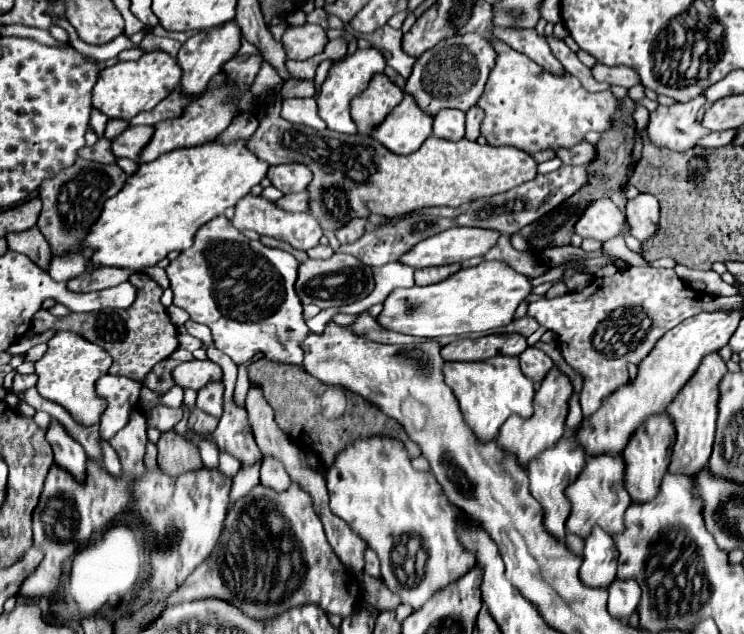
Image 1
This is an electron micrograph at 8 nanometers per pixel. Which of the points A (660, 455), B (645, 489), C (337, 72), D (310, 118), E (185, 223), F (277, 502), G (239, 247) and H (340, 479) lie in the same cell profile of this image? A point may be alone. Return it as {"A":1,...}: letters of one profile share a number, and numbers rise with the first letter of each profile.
{"A":1,"B":1,"C":2,"D":3,"E":4,"F":5,"G":6,"H":7}

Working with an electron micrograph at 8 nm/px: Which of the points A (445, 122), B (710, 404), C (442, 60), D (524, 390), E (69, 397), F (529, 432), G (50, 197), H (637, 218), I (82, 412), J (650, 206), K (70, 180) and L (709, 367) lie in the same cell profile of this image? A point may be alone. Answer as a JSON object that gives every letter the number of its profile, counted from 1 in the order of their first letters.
{"A":1,"B":2,"C":3,"D":4,"E":5,"F":6,"G":7,"H":8,"I":5,"J":8,"K":7,"L":2}

